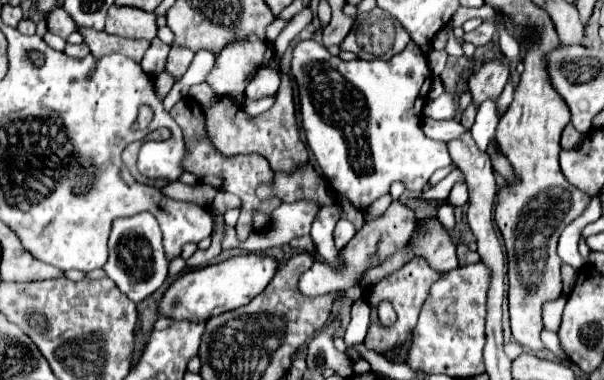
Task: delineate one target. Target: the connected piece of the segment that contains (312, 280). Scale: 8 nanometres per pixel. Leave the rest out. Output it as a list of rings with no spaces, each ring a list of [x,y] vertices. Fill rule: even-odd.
[[[393,200],[383,216],[373,218],[367,224],[363,224],[363,228],[353,236],[353,240],[345,248],[339,250],[341,258],[343,258],[341,270],[329,266],[327,262],[313,262],[313,266],[301,274],[299,290],[307,296],[319,296],[319,294],[327,294],[333,290],[347,290],[351,286],[361,286],[367,270],[379,266],[395,252],[407,248],[409,242],[413,240],[413,236],[417,234],[417,230],[419,230],[419,220],[415,216],[415,210],[401,204],[399,200]]]

